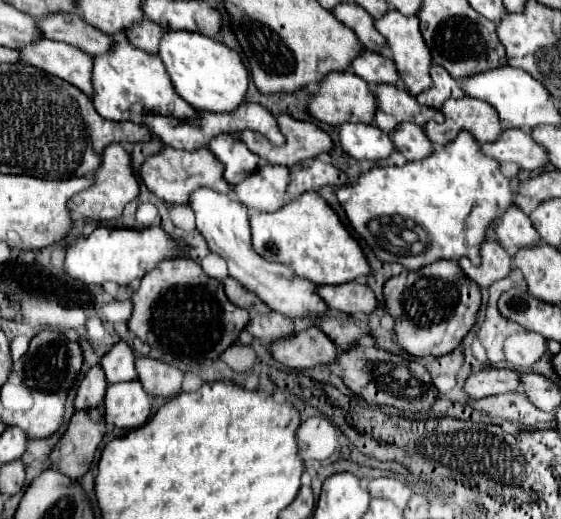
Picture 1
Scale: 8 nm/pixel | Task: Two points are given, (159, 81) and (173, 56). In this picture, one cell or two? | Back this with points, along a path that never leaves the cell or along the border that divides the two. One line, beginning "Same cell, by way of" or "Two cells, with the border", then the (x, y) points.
Two cells, with the border (158, 55), (167, 68), (167, 73), (175, 86), (176, 92), (189, 105), (192, 105), (200, 112)

